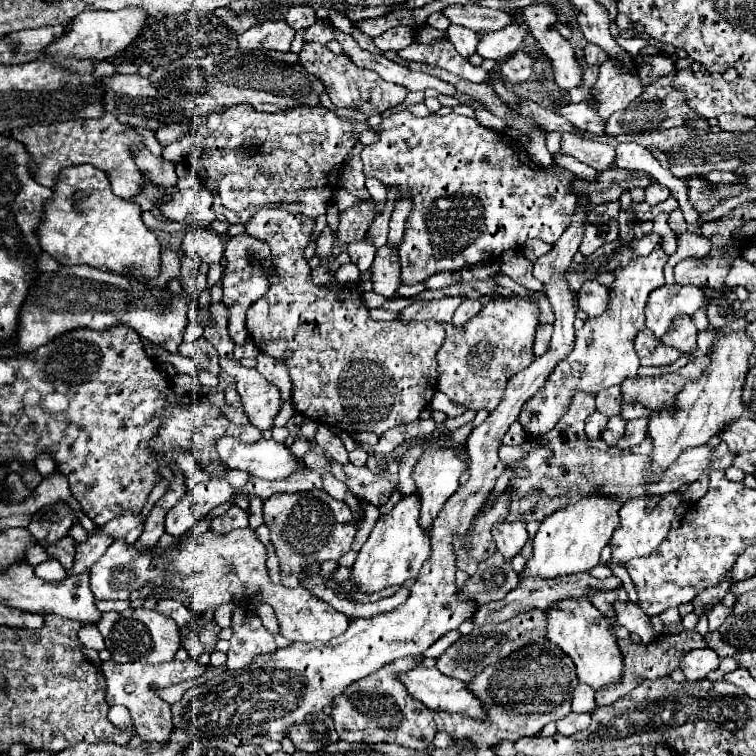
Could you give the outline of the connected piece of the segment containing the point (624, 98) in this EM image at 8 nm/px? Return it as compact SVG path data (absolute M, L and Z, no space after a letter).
M635 57L635 69L637 71L617 71L615 63L611 59L601 63L601 73L595 83L595 93L591 99L599 103L599 115L603 119L609 119L611 113L625 109L631 101L635 101L643 91L645 85L639 77L641 63Z

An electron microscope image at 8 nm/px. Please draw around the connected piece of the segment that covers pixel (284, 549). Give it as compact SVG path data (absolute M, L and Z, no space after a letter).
M323 489L271 495L263 501L263 513L265 523L271 529L271 541L275 545L283 575L299 575L303 567L309 567L317 561L339 561L351 549L353 537L357 533L351 509Z

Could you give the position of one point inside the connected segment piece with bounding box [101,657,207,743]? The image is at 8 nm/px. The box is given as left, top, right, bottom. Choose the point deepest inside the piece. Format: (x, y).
(134, 685)

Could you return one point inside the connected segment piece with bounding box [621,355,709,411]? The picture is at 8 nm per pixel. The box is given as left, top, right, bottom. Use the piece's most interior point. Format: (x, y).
(655, 393)

